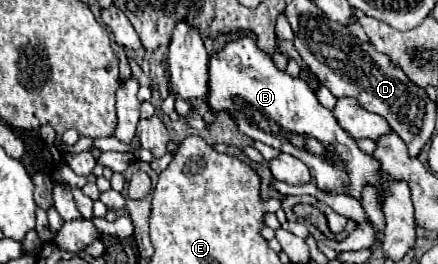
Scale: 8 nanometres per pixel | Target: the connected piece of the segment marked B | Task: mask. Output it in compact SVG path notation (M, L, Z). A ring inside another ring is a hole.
M250 33L228 41L220 51L216 51L208 61L208 75L206 103L210 111L214 115L226 111L236 121L240 133L302 159L308 165L318 189L326 193L348 191L356 199L360 199L366 183L374 183L380 189L382 177L378 161L362 153L356 141L340 129L332 111L318 103L312 89L302 79L280 71L272 55L262 51L256 37ZM310 139L322 143L322 155L308 149Z

